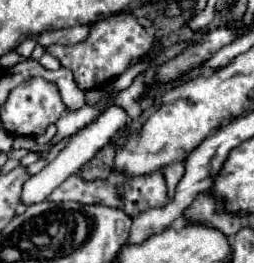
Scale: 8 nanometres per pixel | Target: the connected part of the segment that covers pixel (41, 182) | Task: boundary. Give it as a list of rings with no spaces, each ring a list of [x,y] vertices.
[[[109,105],[93,123],[89,123],[89,125],[85,125],[83,129],[79,129],[77,133],[73,133],[73,135],[69,137],[67,145],[59,151],[59,155],[57,155],[51,163],[47,163],[37,175],[31,175],[31,177],[25,181],[23,191],[21,191],[21,203],[23,203],[23,205],[33,205],[33,203],[45,201],[47,195],[49,195],[55,187],[59,187],[69,175],[73,175],[73,171],[77,171],[77,167],[81,167],[81,163],[87,163],[87,161],[89,161],[101,147],[105,147],[105,145],[111,141],[111,137],[113,137],[115,133],[119,133],[127,123],[129,123],[129,117],[127,117],[125,109],[119,107],[119,105]]]

